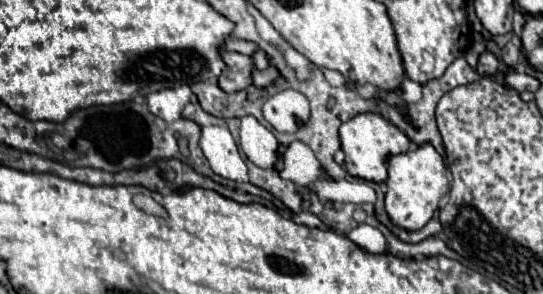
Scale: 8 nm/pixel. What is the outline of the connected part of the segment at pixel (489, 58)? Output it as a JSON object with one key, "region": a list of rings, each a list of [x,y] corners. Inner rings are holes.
{"region":[[[484,52],[478,60],[478,72],[484,76],[492,76],[498,70],[498,58],[492,52]]]}

